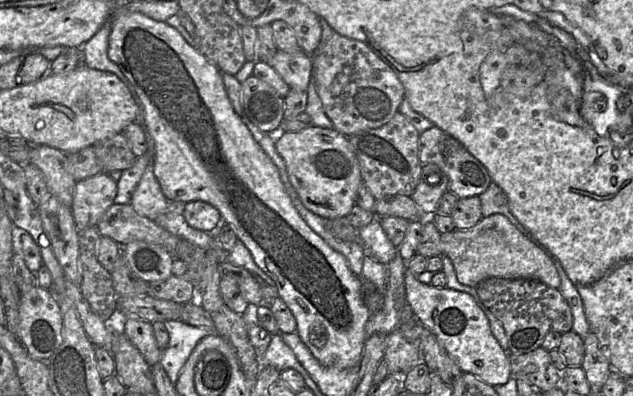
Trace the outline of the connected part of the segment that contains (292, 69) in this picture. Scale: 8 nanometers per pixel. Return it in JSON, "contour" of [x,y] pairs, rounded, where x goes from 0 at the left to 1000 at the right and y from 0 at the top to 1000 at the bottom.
{"contour":[[[438,126],[425,162],[458,225],[485,230],[493,187],[493,146],[480,129],[453,134]]]}

